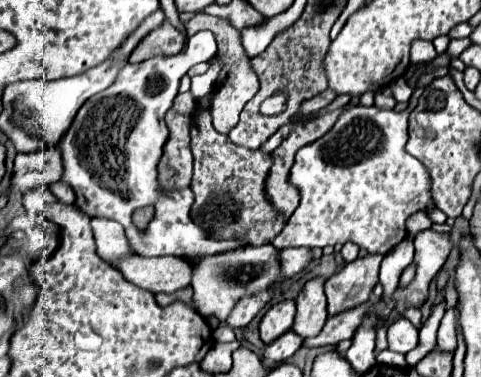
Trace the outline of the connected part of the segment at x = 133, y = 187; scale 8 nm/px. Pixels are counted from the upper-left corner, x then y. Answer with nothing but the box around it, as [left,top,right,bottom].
[59,30,247,262]

